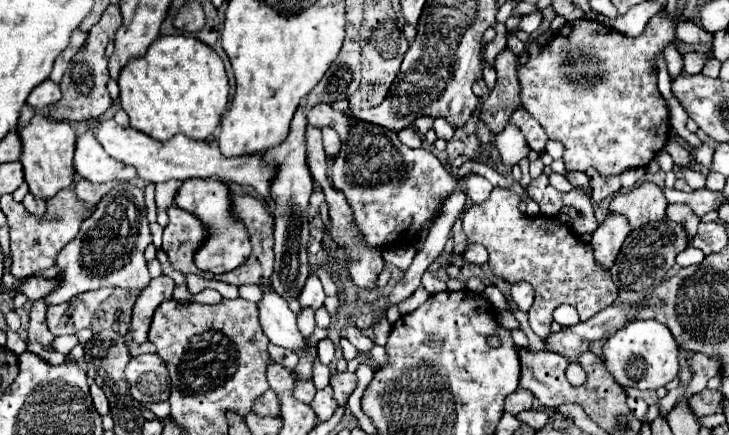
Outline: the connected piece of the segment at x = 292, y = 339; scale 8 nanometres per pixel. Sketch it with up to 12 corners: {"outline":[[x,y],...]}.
{"outline":[[276,292],[258,304],[260,324],[272,344],[306,352],[296,314]]}

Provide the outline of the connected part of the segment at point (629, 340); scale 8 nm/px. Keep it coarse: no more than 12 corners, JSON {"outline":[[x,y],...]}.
{"outline":[[656,320],[612,334],[602,356],[622,388],[678,376],[678,344]]}

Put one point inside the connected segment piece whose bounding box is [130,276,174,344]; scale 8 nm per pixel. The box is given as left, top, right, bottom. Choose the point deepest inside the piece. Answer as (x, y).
(160, 289)

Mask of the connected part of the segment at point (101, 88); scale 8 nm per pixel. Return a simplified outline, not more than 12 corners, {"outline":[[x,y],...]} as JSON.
{"outline":[[110,4],[70,60],[54,120],[92,120],[112,106],[104,56],[122,24]]}

